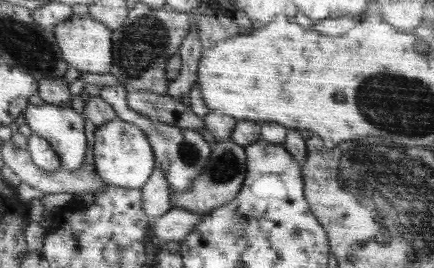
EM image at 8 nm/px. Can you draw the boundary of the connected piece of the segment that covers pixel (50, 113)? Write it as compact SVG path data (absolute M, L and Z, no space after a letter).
M52 103L43 105L30 104L24 113L25 121L33 132L39 133L52 143L62 159L62 169L66 171L78 171L84 167L88 151L90 151L90 141L86 135L86 117L80 115L72 106L64 107Z

